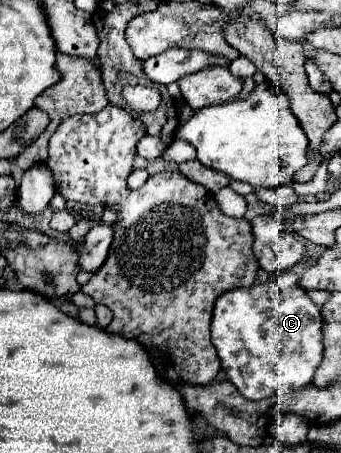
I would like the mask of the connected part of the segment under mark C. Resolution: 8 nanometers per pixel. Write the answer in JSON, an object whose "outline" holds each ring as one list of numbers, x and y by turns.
{"outline":[[290,274,218,296,210,330,228,380,248,400,304,390,312,384,324,354,322,314]]}

